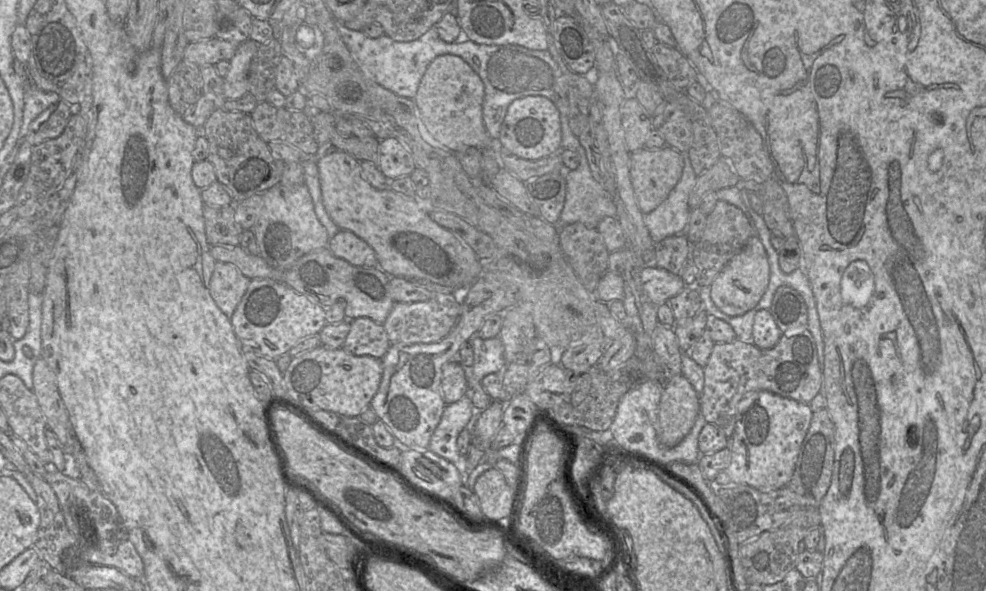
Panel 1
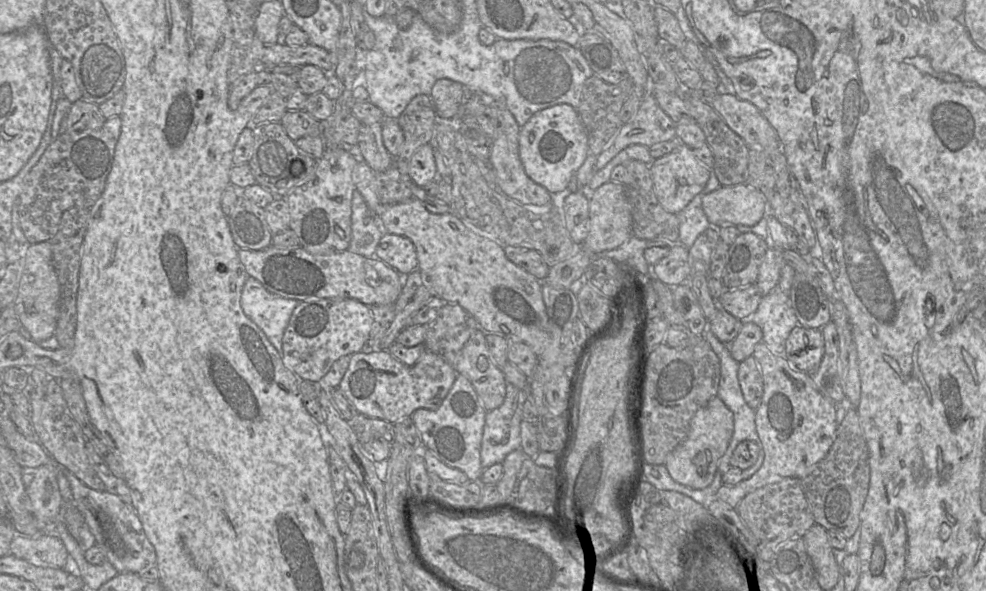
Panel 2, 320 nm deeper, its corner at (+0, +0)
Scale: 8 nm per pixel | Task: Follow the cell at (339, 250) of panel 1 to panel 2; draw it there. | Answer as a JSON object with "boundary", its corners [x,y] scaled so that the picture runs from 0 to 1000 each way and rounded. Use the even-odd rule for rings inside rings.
{"boundary":[[[390,394],[386,401],[379,435],[397,450],[407,465],[413,465],[424,452],[420,413],[416,404],[402,396]]]}

